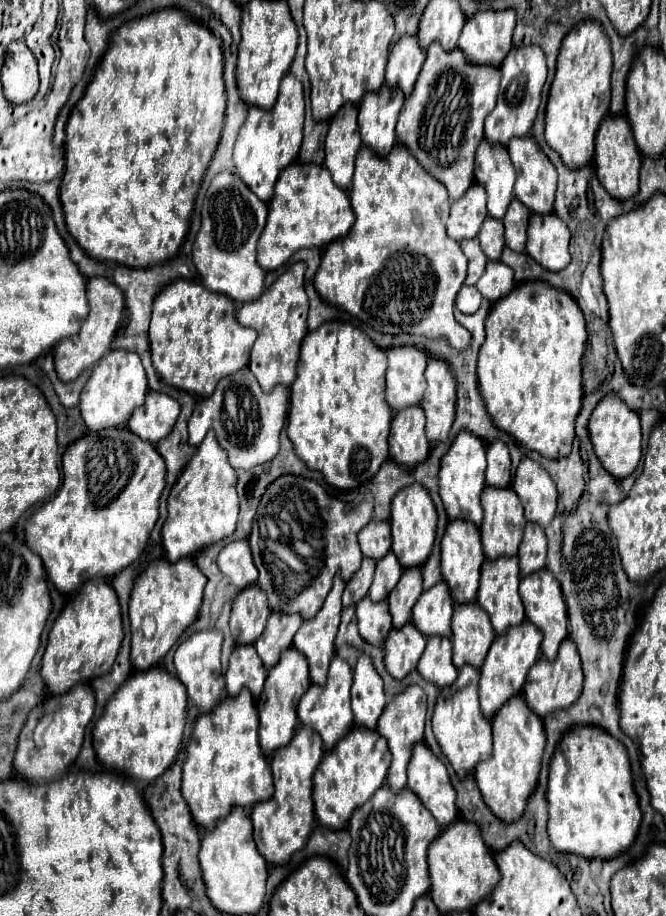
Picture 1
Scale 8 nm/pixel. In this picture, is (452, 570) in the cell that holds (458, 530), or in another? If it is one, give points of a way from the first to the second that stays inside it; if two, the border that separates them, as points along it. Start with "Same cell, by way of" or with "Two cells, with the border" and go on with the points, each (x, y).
Same cell, by way of (465, 547)

